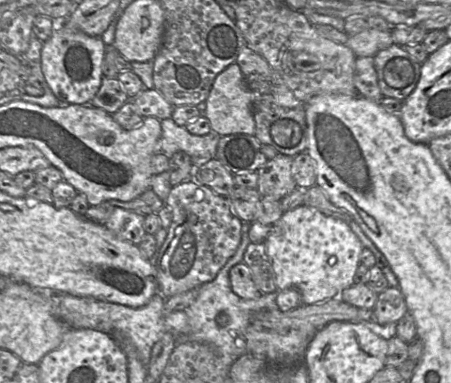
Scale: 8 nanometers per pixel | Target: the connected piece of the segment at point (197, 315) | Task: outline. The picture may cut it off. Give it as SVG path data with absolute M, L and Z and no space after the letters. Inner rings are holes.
M242 222L241 242L235 254L221 268L215 279L204 283L197 289L195 301L185 309L189 320L188 332L180 336L175 336L175 346L184 342L198 342L212 346L219 352L222 362L228 367L240 356L247 353L245 331L252 322L252 317L262 311L279 309L276 304L277 292L262 294L257 299L242 299L231 289L229 272L233 266L243 262L245 251L251 243L249 229L250 223ZM220 313L225 313L229 317L229 323L226 326L220 326L216 321L216 317Z

